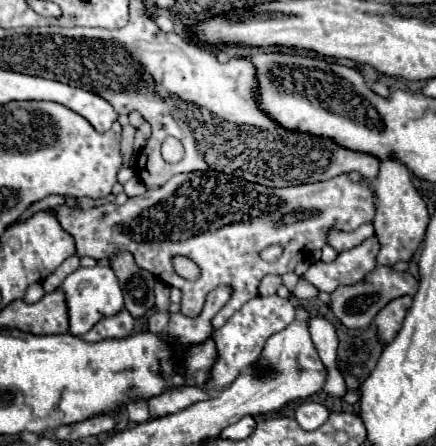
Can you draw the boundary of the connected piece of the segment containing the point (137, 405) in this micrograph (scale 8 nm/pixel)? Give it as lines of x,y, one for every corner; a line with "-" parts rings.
130,402
126,408
128,408
128,416
132,422
146,422
150,418
146,402

